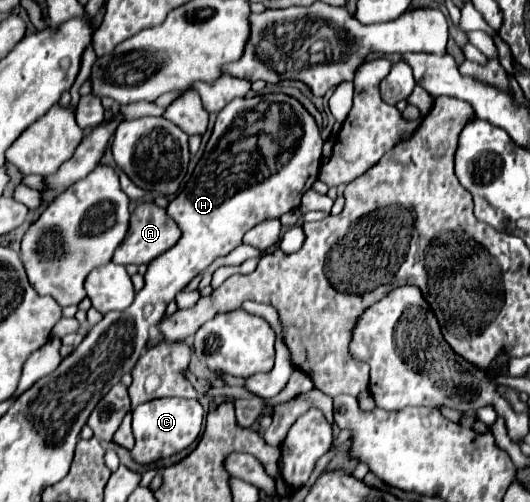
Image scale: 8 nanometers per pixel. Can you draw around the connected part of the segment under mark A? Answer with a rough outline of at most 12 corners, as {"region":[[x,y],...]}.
{"region":[[138,203],[118,265],[142,265],[174,247],[178,225],[154,203]]}

